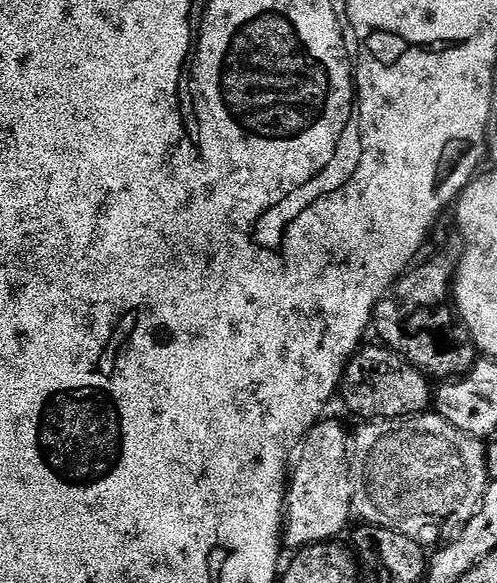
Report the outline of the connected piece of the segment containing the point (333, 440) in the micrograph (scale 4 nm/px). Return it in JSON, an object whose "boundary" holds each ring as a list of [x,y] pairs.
{"boundary":[[[321,419],[320,423],[315,424],[308,431],[308,435],[299,441],[298,455],[290,468],[282,532],[286,537],[287,547],[289,544],[292,550],[335,541],[343,534],[348,519],[353,519],[354,516],[351,495],[345,491],[345,481],[348,480],[350,432],[338,421],[328,419]]]}

